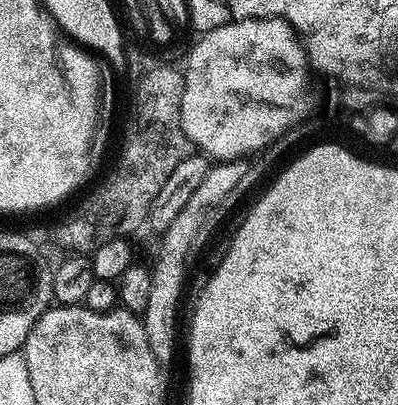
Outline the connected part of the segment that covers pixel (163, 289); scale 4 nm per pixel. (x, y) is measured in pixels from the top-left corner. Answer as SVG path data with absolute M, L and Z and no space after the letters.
M214 162L210 165L208 174L204 180L196 186L196 191L188 198L187 205L172 218L165 230L159 235L159 242L152 264L150 263L150 288L145 310L140 315L144 332L148 338L148 346L151 347L152 356L158 367L167 369L174 358L174 346L176 344L176 312L178 300L182 294L184 282L184 268L186 258L191 253L191 241L195 237L199 227L211 215L214 207L224 200L224 196L230 193L238 181L243 177L247 165L242 162Z

